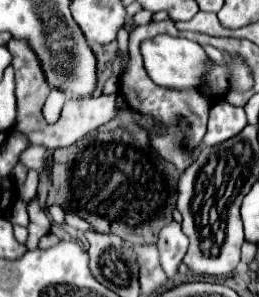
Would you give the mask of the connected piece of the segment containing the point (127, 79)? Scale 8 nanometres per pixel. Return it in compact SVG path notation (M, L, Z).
M171 20L167 22L151 22L147 26L137 26L135 30L131 30L129 34L129 66L127 72L121 76L121 92L127 100L127 104L133 110L139 110L143 114L153 116L157 122L161 122L165 126L165 136L153 136L151 138L151 146L157 150L157 154L161 154L165 160L173 162L177 166L179 172L183 172L191 162L191 152L193 148L197 148L205 136L207 130L207 116L209 116L209 100L203 98L201 94L189 92L189 90L173 90L173 88L161 88L157 84L153 84L153 80L147 78L145 68L143 68L143 60L141 60L141 52L139 52L139 40L143 38L153 38L157 34L175 34L175 36L183 36L183 32L179 32L175 28L175 24Z

